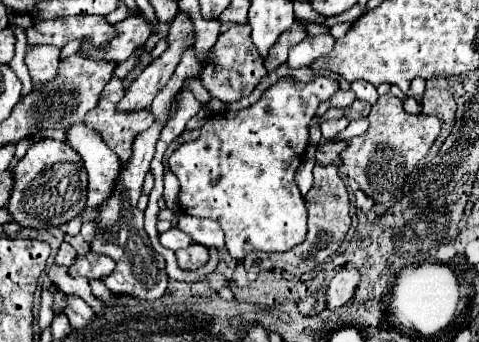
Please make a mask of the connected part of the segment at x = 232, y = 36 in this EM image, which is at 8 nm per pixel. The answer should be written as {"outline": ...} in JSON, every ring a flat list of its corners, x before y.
{"outline":[[233,24,229,30,219,34,215,46,209,50,209,62,201,74,201,82,213,98,221,102,237,102,243,96,249,96,265,74,263,58,251,42,249,24]]}

